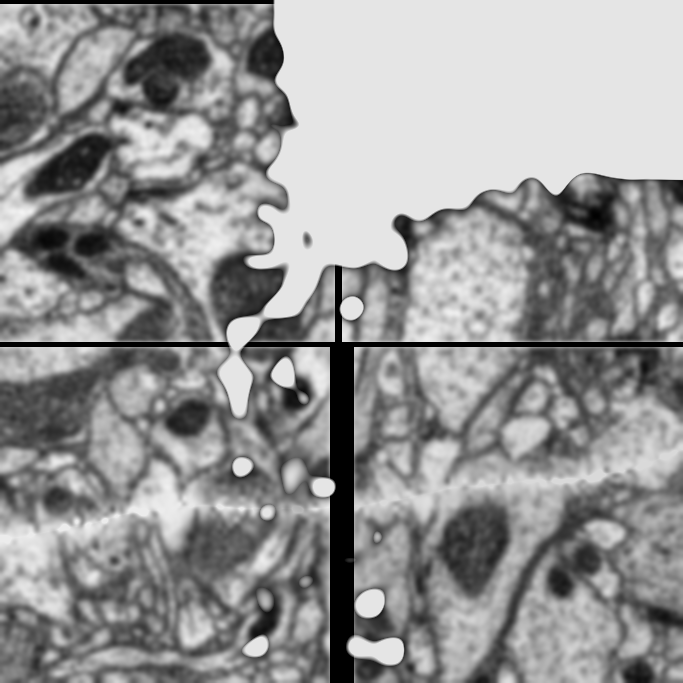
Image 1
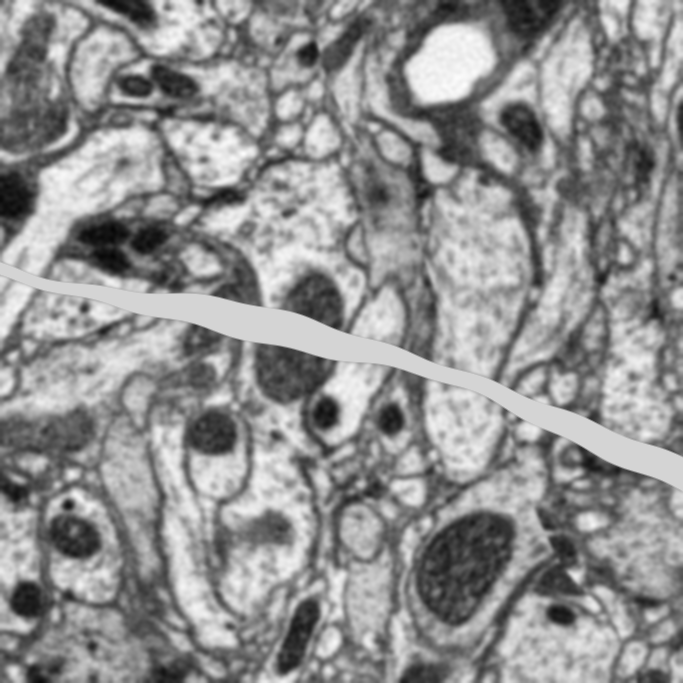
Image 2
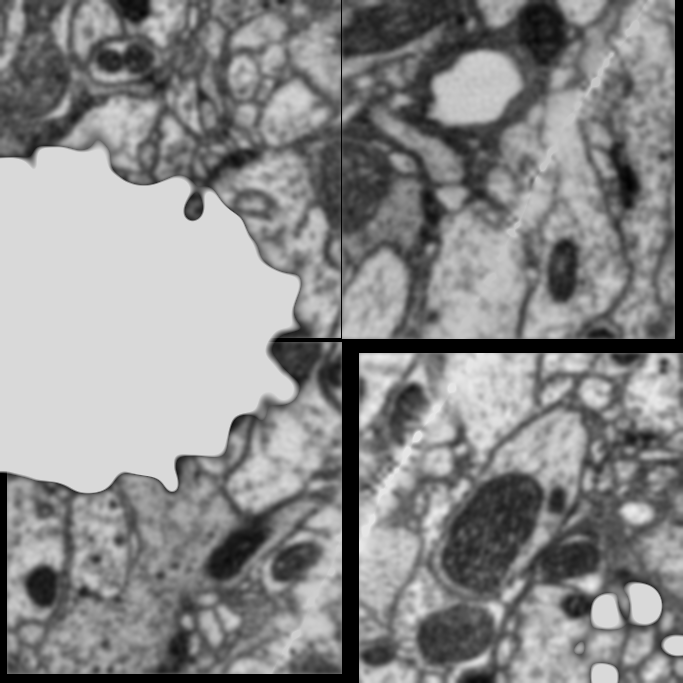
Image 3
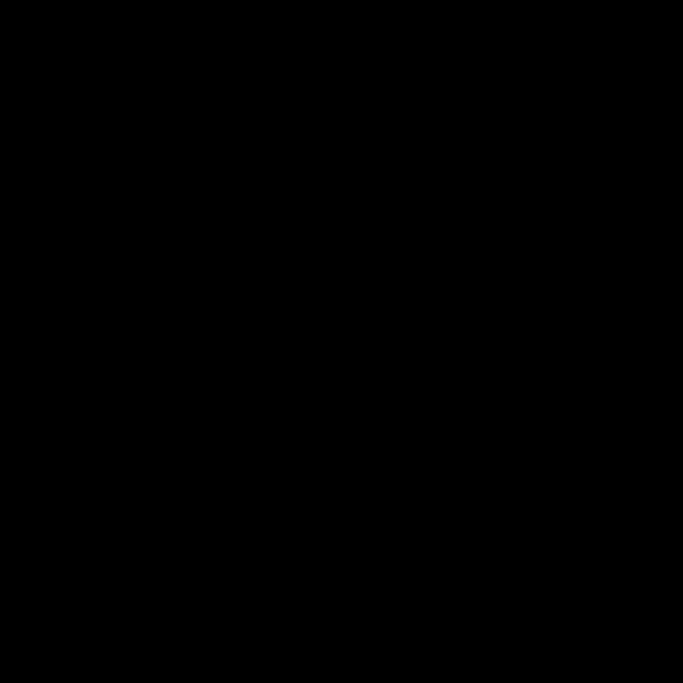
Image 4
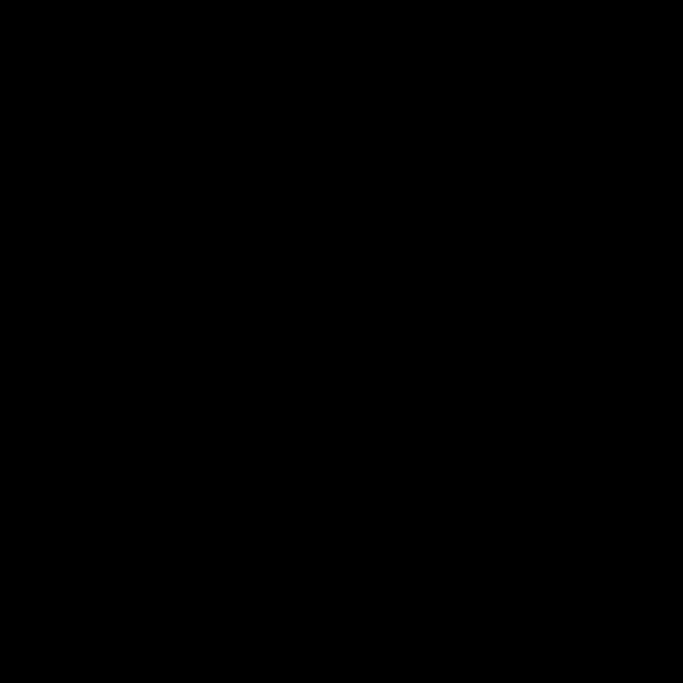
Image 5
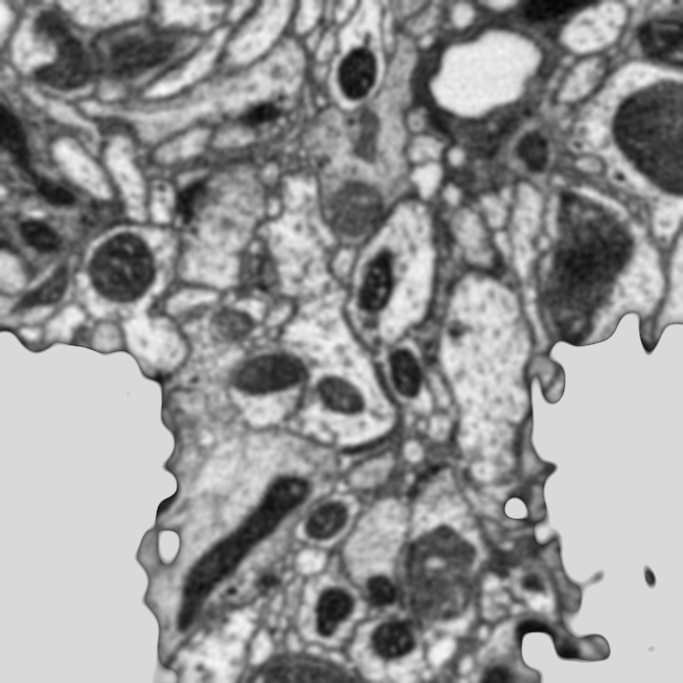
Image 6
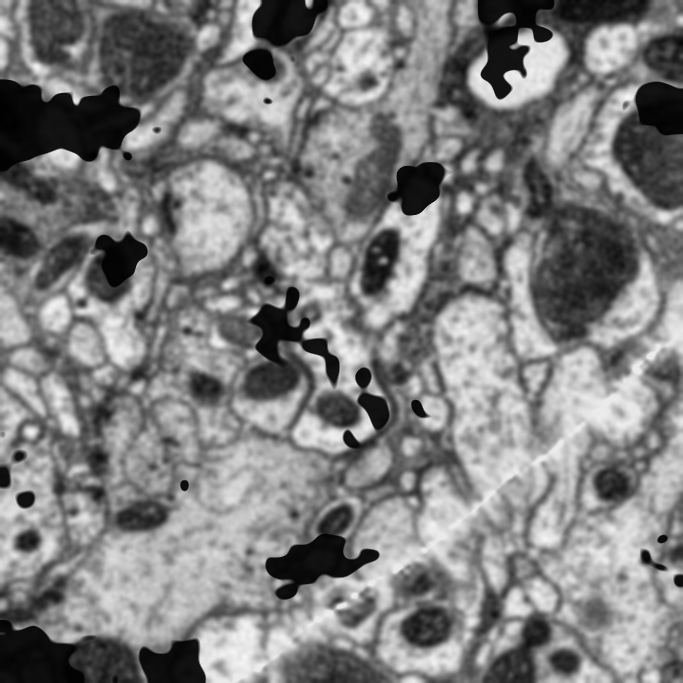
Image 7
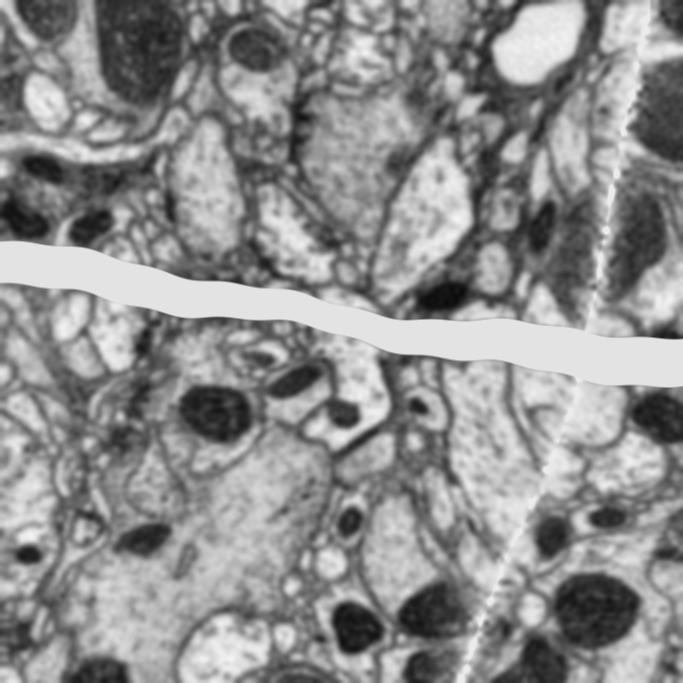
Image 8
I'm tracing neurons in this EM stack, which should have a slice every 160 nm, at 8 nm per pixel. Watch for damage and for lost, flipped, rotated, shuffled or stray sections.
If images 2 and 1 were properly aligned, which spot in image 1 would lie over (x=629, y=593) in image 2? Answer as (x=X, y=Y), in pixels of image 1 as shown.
(x=650, y=608)

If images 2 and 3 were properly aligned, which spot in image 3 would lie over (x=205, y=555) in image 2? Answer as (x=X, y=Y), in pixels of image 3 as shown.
(x=192, y=529)

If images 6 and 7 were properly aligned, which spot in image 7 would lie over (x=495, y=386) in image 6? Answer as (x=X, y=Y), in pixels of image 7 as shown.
(x=485, y=382)

